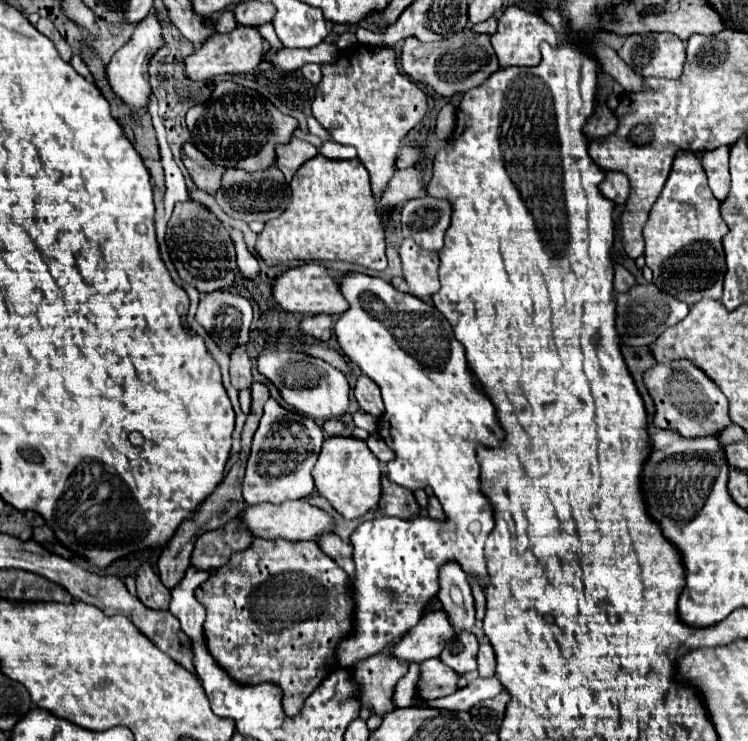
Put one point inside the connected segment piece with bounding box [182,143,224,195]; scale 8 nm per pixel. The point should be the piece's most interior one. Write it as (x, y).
(206, 175)

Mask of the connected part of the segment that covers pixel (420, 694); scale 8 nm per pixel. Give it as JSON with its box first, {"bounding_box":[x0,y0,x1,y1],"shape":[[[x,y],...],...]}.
{"bounding_box":[416,657,460,703],"shape":[[[438,657],[424,661],[420,665],[420,677],[416,683],[416,701],[426,703],[430,699],[438,699],[454,693],[458,689],[456,687],[458,679],[460,675],[448,669]]]}

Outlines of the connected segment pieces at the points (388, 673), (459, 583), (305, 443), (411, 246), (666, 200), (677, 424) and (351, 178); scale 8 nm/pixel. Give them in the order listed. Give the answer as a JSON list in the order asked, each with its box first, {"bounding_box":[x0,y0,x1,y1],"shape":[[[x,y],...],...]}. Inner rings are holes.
[{"bounding_box":[352,649,408,715],"shape":[[[390,649],[360,661],[352,675],[360,683],[360,701],[376,715],[386,715],[394,709],[392,691],[396,681],[408,671],[406,663],[400,663],[390,655]]]},{"bounding_box":[438,563,476,631],"shape":[[[446,563],[440,569],[440,593],[438,599],[442,603],[444,613],[450,617],[450,625],[454,631],[470,631],[476,621],[474,597],[472,589],[466,581],[466,573],[456,563]]]},{"bounding_box":[242,399,324,505],"shape":[[[274,399],[266,401],[242,485],[244,501],[248,505],[266,501],[278,505],[288,499],[304,499],[314,491],[314,479],[310,471],[316,465],[318,453],[322,449],[324,433],[318,423],[302,423],[304,419],[306,417],[280,407]]]},{"bounding_box":[400,237,440,299],"shape":[[[408,237],[400,245],[400,257],[404,267],[404,279],[410,285],[410,293],[424,299],[432,297],[440,289],[438,253],[426,253]]]},{"bounding_box":[644,151,728,305],"shape":[[[690,151],[678,153],[672,173],[644,227],[644,255],[646,265],[654,273],[654,285],[688,305],[706,297],[720,299],[726,273],[722,249],[722,237],[726,233],[728,225],[720,217],[720,201],[710,193],[700,159]]]},{"bounding_box":[642,361,732,437],"shape":[[[690,361],[656,363],[644,373],[642,381],[656,407],[654,425],[660,429],[672,429],[682,437],[706,437],[720,435],[732,423],[724,393]]]},{"bounding_box":[256,155,386,271],"shape":[[[322,155],[312,157],[298,169],[290,181],[290,189],[290,205],[282,217],[266,223],[256,241],[256,253],[266,265],[274,267],[294,259],[314,259],[348,261],[374,271],[386,269],[384,225],[376,211],[370,177],[358,159],[330,161]]]}]

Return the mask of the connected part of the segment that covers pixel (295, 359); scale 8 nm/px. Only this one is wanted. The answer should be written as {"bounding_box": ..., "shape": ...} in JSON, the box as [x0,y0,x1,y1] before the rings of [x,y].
{"bounding_box":[256,349,350,419],"shape":[[[266,349],[258,355],[256,369],[272,385],[276,385],[276,389],[280,391],[280,397],[292,409],[296,409],[306,417],[330,419],[330,417],[342,417],[348,411],[348,405],[350,405],[348,381],[338,369],[334,369],[322,359],[314,359],[310,355],[288,351],[288,349]]]}

